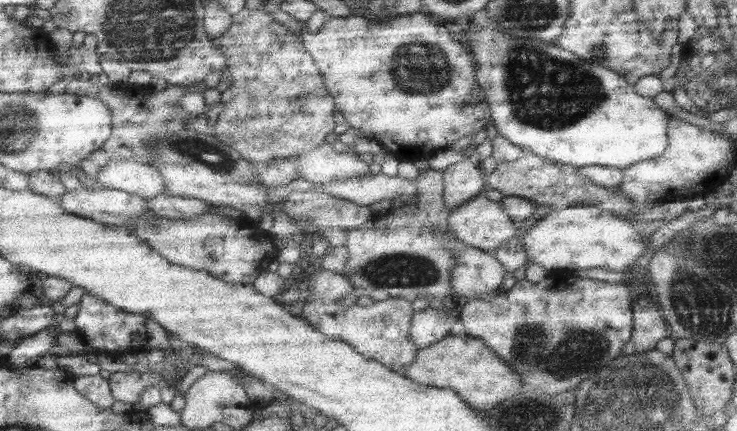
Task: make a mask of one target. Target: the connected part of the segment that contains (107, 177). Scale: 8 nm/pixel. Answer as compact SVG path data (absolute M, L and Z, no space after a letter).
M134 159L114 162L106 169L102 169L96 185L122 190L146 200L166 195L162 172L151 164L144 164Z

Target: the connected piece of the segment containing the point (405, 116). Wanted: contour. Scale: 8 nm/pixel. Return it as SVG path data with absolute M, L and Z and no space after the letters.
M424 12L379 23L354 14L340 18L330 16L317 34L310 32L307 22L304 23L302 36L326 78L326 86L330 86L330 92L338 98L338 108L346 114L347 123L379 141L400 162L427 161L459 138L482 131L491 120L489 106L474 80L474 58L450 36L448 28L440 28L432 18L424 16Z

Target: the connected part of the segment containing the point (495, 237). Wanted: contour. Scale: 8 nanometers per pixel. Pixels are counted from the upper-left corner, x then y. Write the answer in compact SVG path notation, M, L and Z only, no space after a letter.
M482 194L472 201L449 212L449 232L462 244L492 252L502 244L512 240L518 225L506 214L500 203L492 202Z

